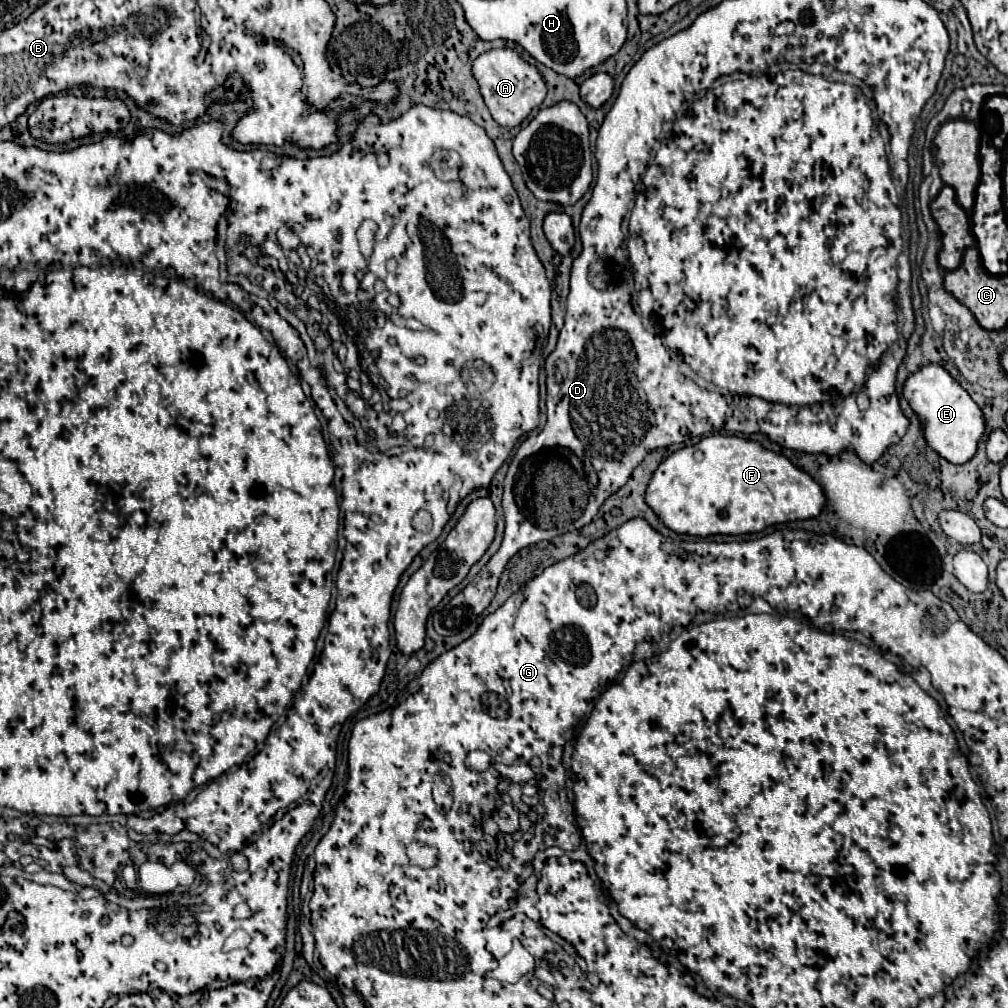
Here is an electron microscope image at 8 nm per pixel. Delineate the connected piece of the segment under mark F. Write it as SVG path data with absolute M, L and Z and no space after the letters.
M709 435L669 455L653 473L645 499L665 527L695 537L759 533L769 525L817 517L825 505L823 489L787 457L729 435Z

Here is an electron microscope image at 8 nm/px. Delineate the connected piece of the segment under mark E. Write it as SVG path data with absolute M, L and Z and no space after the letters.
M925 365L917 373L909 375L903 385L903 395L921 421L927 445L939 453L939 457L957 465L967 463L975 455L977 443L985 431L981 409L941 365Z

